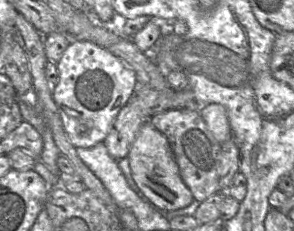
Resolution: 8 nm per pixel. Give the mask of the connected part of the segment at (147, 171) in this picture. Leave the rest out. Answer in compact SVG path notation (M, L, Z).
M150 119L140 128L128 153L132 178L146 199L156 208L164 211L187 207L194 200L190 189L183 182L179 167L167 137Z

